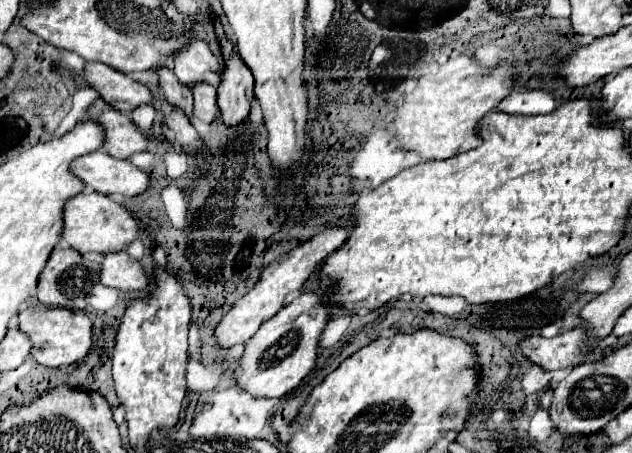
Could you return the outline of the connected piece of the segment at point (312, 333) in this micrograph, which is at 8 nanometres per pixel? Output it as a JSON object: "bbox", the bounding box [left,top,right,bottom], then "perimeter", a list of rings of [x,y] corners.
{"bbox":[238,290,330,398],"perimeter":[[[314,290],[302,292],[288,306],[284,306],[276,316],[266,320],[260,326],[260,330],[250,338],[250,342],[246,344],[244,356],[240,358],[240,366],[244,370],[238,376],[238,386],[244,388],[246,392],[250,392],[252,396],[264,396],[264,398],[280,398],[280,396],[288,394],[314,368],[314,364],[318,360],[318,350],[320,350],[320,336],[322,336],[328,320],[330,320],[330,310],[328,310],[326,300],[322,300],[322,294],[314,292]]]}

